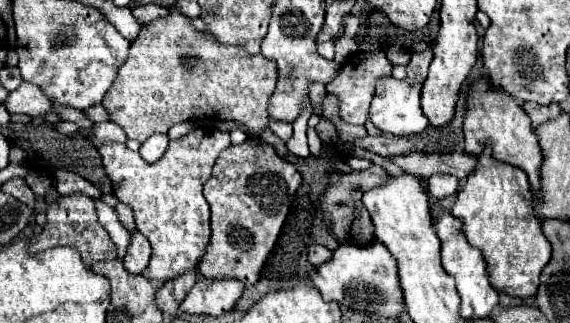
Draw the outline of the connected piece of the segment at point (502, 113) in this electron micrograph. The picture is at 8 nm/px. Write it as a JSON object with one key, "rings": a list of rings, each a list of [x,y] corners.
{"rings":[[[476,81],[470,87],[470,95],[468,95],[468,113],[464,119],[464,137],[466,137],[466,147],[464,153],[468,155],[478,155],[480,153],[480,145],[486,145],[488,141],[492,143],[492,153],[498,161],[510,163],[520,167],[522,171],[526,171],[532,193],[534,193],[534,201],[540,203],[538,195],[540,195],[540,167],[542,167],[542,151],[538,147],[538,137],[530,127],[530,119],[524,113],[524,109],[506,93],[502,91],[492,91],[488,87],[488,83],[484,81]]]}

